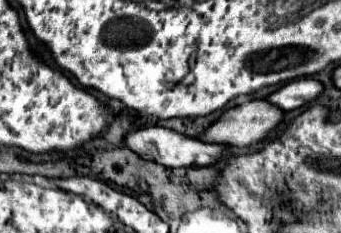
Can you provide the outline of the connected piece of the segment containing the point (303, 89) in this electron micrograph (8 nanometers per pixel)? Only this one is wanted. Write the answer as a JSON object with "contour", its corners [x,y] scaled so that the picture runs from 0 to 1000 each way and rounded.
{"contour":[[[871,339],[871,348],[853,348],[853,356],[830,365],[806,399],[783,408],[777,433],[818,459],[824,476],[859,476],[871,459],[889,459],[889,451],[912,442],[930,408],[941,408],[941,391],[947,391],[947,365],[935,348]]]}

